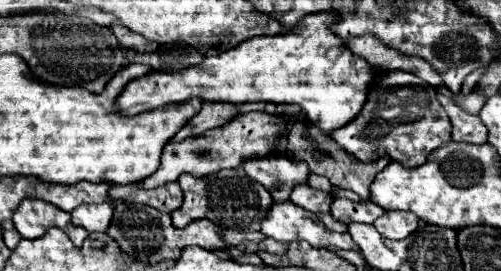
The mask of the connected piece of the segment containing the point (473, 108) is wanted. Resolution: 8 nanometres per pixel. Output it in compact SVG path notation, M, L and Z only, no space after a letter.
M473 90L473 92L469 92L467 96L457 96L455 102L457 102L461 108L465 108L465 112L477 116L477 114L481 112L483 104L485 104L485 96L481 96L477 90Z

